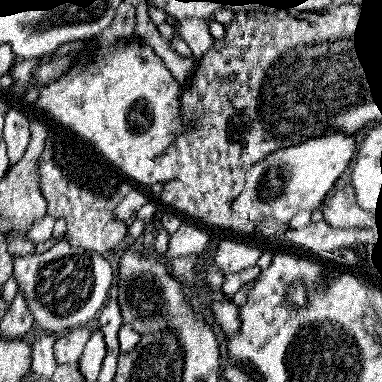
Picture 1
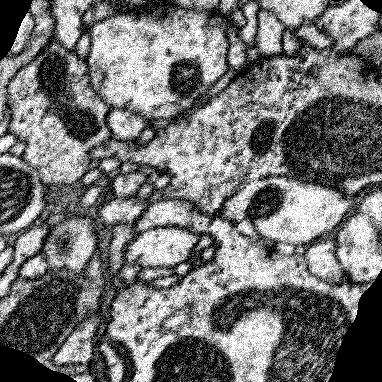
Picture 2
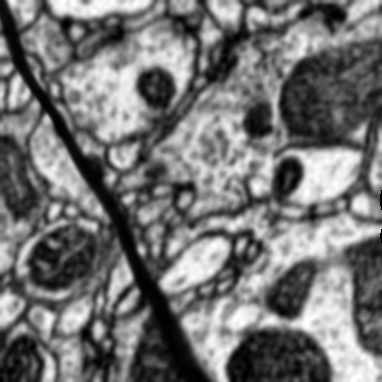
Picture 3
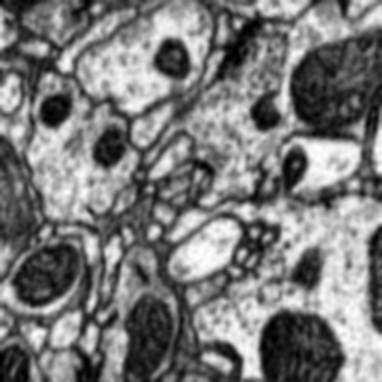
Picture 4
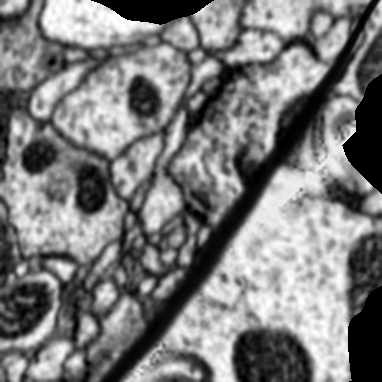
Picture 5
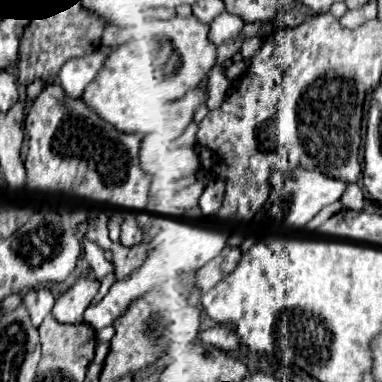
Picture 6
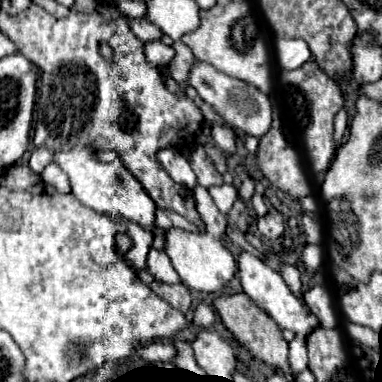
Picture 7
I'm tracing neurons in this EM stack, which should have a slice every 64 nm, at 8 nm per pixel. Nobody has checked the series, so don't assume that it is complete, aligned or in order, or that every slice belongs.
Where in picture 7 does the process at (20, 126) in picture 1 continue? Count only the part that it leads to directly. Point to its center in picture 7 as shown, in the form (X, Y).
(368, 67)

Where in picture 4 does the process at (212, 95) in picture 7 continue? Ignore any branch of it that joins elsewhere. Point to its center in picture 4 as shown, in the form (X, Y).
(144, 133)

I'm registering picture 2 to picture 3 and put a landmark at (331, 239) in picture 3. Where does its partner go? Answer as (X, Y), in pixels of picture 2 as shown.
(284, 278)

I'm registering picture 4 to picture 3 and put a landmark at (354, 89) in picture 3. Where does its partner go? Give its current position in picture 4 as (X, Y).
(361, 74)

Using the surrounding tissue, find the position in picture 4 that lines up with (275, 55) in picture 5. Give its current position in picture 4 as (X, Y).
(302, 11)

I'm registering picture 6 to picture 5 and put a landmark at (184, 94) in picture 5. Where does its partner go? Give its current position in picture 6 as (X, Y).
(209, 67)

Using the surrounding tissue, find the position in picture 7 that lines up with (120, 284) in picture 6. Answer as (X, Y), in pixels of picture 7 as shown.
(284, 288)

